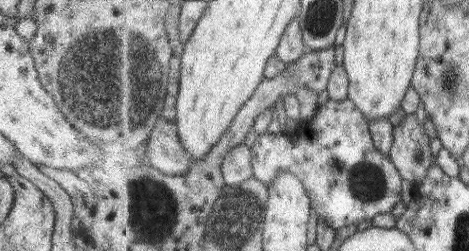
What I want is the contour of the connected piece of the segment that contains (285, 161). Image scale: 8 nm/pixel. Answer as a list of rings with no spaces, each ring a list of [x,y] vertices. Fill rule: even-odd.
[[[330,98],[321,105],[318,115],[307,123],[310,126],[306,126],[306,133],[302,134],[299,134],[300,126],[291,134],[282,131],[258,134],[253,146],[256,177],[272,187],[280,171],[298,174],[310,192],[321,222],[325,221],[330,227],[338,230],[353,225],[359,226],[367,221],[373,222],[384,213],[392,213],[404,200],[405,178],[392,156],[378,148],[371,129],[371,117],[358,108],[354,99]]]

